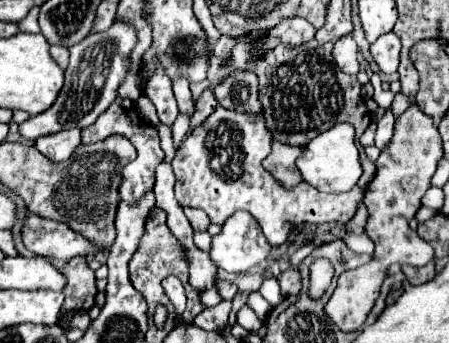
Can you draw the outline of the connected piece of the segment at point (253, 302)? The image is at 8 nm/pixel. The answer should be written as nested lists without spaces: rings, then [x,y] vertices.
[[[251,292],[251,296],[249,296],[249,300],[247,300],[247,306],[251,306],[255,312],[257,312],[257,316],[261,318],[261,320],[265,320],[265,316],[267,316],[267,312],[271,310],[271,306],[269,306],[269,302],[259,294],[259,292]]]

